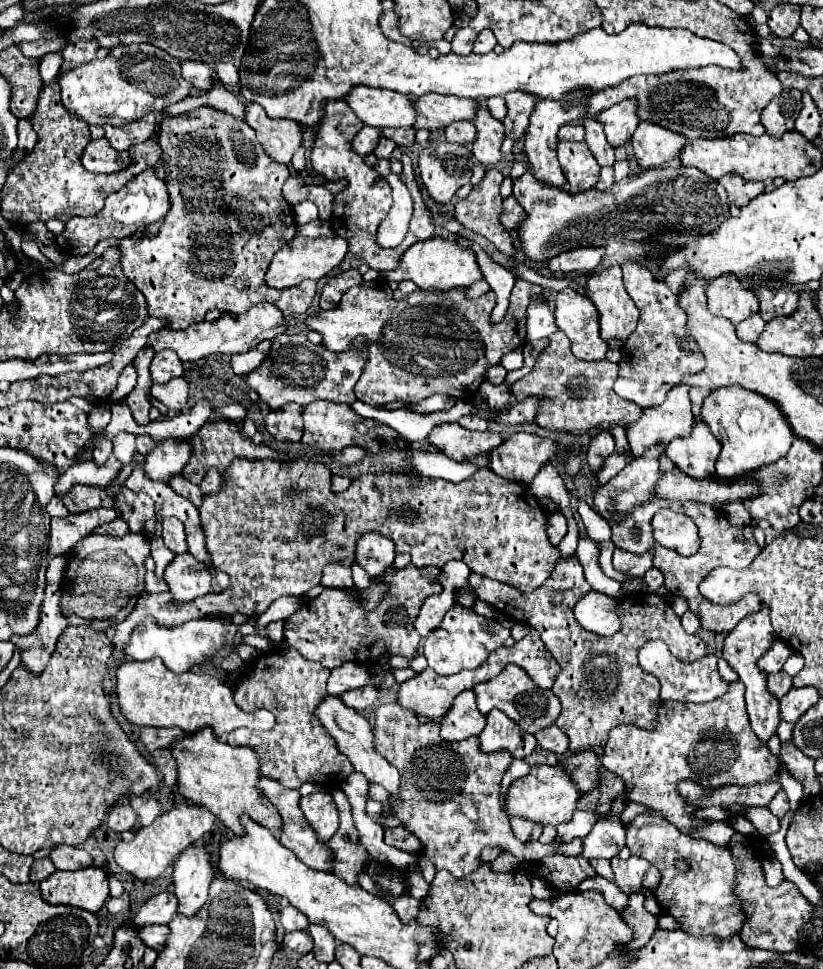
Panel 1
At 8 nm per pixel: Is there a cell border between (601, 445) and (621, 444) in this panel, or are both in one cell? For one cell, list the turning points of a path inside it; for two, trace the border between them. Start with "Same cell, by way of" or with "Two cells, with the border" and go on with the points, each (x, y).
Two cells, with the border (607, 429), (607, 431), (609, 431), (609, 433), (614, 437), (615, 451)

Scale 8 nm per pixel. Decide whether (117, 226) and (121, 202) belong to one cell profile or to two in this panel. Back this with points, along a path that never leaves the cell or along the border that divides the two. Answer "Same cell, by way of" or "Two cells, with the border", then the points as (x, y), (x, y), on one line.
Same cell, by way of (110, 221), (108, 213)

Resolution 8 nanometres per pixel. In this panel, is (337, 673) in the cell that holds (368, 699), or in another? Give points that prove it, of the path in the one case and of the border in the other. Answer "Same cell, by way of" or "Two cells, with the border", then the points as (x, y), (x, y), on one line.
Two cells, with the border (340, 697), (346, 692), (367, 686), (369, 681), (371, 681)

